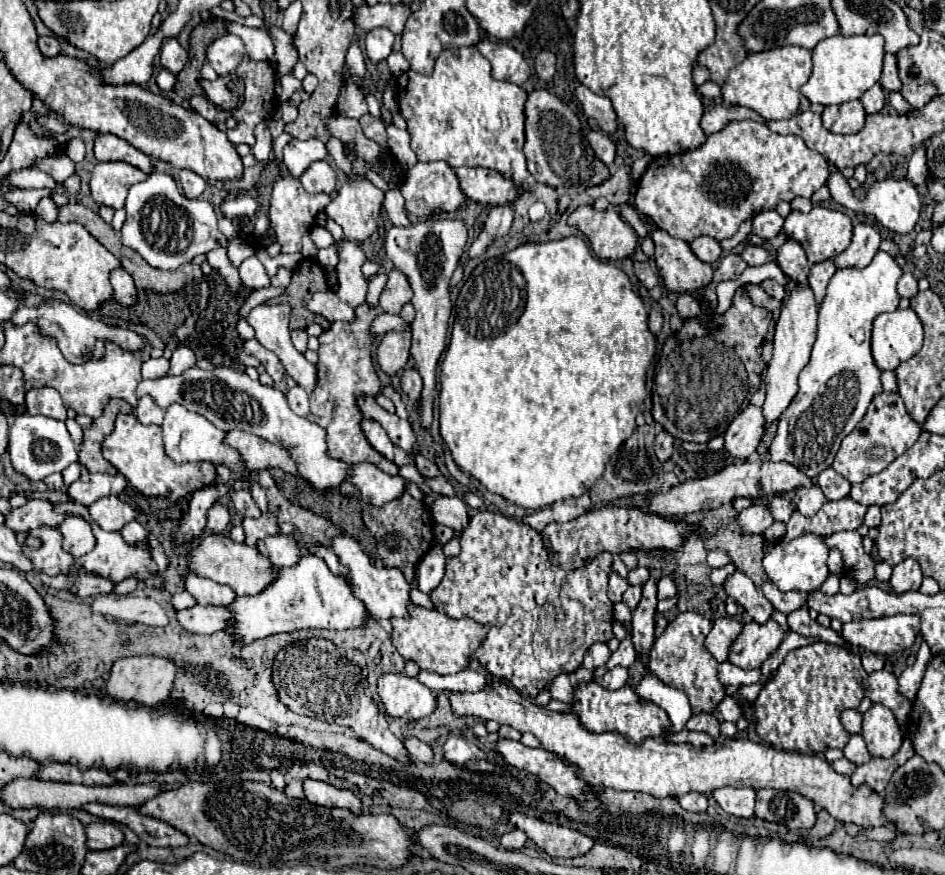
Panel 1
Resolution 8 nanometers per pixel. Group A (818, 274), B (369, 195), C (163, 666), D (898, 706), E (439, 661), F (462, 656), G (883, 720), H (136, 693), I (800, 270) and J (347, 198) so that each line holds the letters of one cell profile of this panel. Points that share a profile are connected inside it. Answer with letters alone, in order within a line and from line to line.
A
B J
C H
D
E F
G
I

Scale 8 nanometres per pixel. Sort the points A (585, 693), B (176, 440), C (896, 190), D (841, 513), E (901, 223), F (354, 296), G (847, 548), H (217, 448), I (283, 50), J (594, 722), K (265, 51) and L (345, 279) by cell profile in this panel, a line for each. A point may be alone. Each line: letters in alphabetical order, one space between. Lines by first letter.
A J
B H
C E
D
F L
G
I
K

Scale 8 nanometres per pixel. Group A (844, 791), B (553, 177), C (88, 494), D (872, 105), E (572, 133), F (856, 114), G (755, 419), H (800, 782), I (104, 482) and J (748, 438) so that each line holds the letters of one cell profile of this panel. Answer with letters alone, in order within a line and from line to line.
A H
B E
C I
D
F
G J

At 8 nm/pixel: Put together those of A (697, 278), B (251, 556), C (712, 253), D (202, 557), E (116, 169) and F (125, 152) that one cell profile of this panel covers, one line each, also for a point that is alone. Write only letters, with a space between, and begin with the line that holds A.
A
B D
C
E
F

